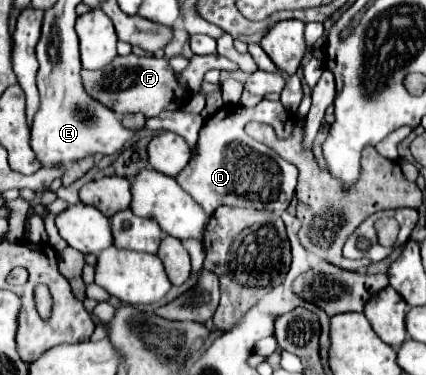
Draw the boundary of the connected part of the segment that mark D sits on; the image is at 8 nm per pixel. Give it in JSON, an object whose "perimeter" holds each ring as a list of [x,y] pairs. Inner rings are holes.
{"perimeter":[[[262,99],[256,107],[250,109],[242,105],[224,105],[204,123],[194,147],[194,155],[188,167],[176,177],[176,181],[194,197],[194,201],[202,205],[208,215],[212,215],[220,205],[286,211],[294,197],[298,169],[284,161],[270,147],[248,137],[244,127],[250,121],[272,125],[280,139],[288,139],[296,125],[296,117],[286,111],[280,101],[270,99]]]}

